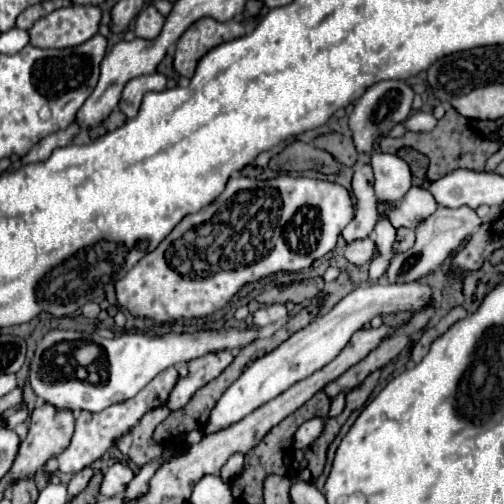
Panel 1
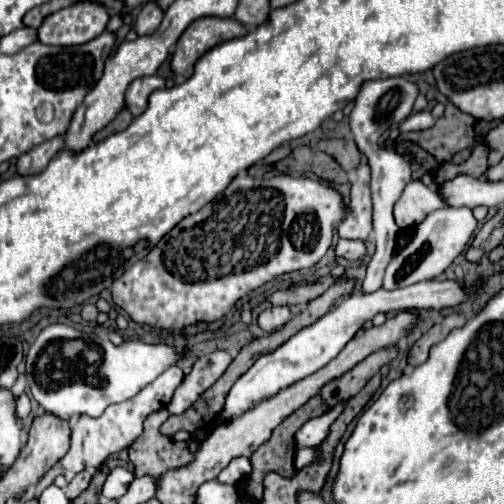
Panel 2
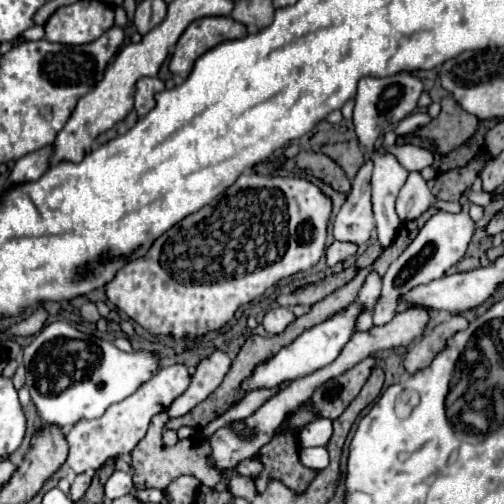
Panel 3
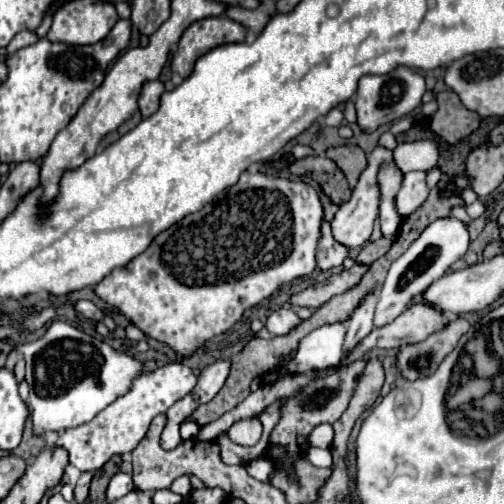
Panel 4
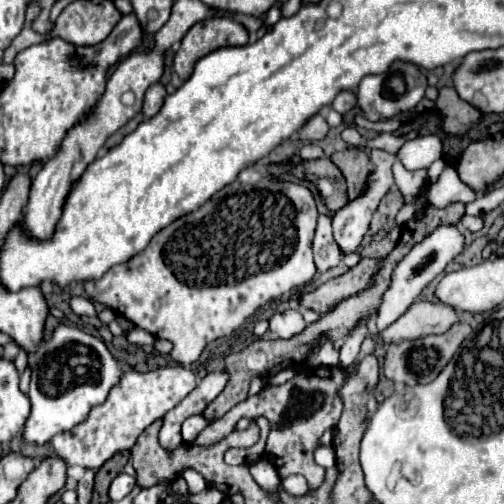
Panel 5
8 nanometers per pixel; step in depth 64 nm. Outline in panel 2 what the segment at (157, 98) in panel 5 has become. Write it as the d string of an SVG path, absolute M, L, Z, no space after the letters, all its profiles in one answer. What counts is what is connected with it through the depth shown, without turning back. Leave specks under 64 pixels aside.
M162 76L136 78L126 90L126 108L132 112L132 116L140 116L144 112L144 108L148 106L150 92L160 90L160 88L164 88Z

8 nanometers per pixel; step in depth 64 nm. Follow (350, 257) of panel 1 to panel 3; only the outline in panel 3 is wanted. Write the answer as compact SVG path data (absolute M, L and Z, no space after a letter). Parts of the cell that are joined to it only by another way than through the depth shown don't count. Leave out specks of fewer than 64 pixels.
M332 242L326 250L326 260L328 260L328 266L334 266L350 256L354 256L358 252L358 246L352 244L352 242Z

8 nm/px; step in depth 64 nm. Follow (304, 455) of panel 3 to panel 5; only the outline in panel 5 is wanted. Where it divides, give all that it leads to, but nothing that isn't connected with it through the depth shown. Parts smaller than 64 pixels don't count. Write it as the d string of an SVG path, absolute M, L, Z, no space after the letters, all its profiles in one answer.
M320 446L320 448L316 448L314 450L314 460L316 460L316 464L318 466L322 466L322 468L330 468L330 466L334 466L336 464L336 456L334 456L334 452L332 452L332 446Z

